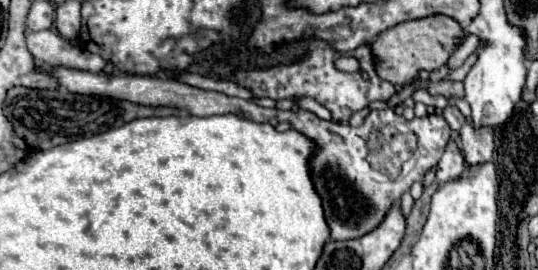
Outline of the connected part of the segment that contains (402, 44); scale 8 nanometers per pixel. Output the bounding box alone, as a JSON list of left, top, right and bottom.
[372,16,464,84]

